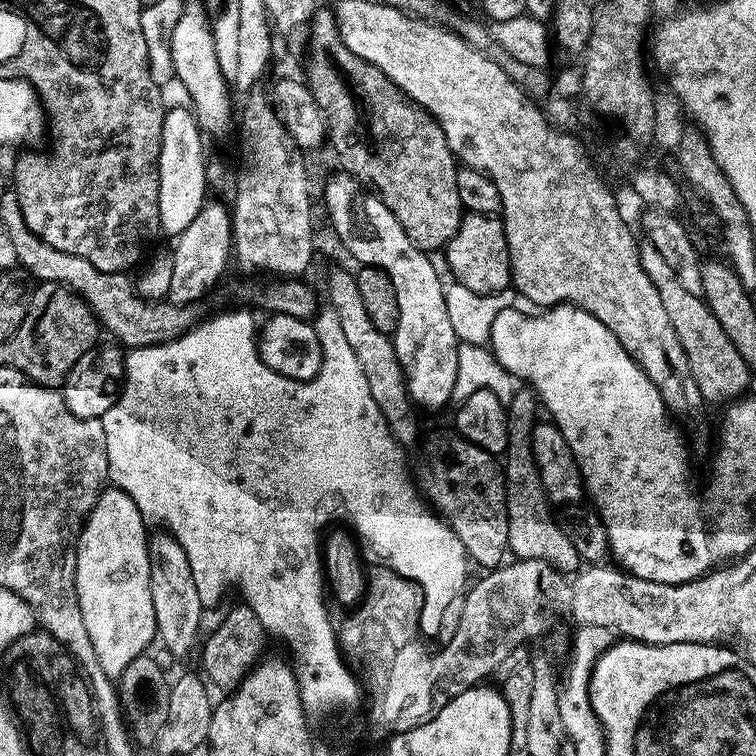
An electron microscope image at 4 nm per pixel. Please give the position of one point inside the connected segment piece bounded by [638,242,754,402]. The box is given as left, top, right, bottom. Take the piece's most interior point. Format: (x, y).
(717, 368)

